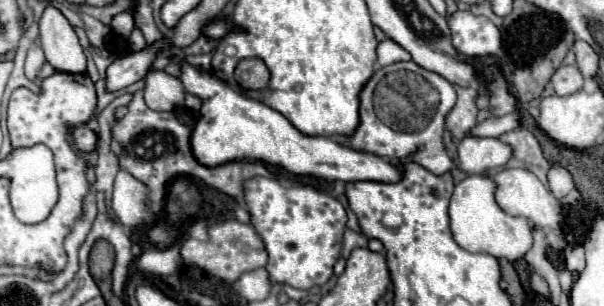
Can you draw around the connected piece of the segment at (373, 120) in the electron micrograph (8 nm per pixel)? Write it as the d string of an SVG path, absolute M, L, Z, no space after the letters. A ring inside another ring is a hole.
M394 63L380 67L360 93L360 125L348 143L354 149L364 149L380 157L412 157L436 175L448 173L456 167L462 169L460 163L452 163L442 145L444 115L454 107L454 103L454 87L420 65Z

